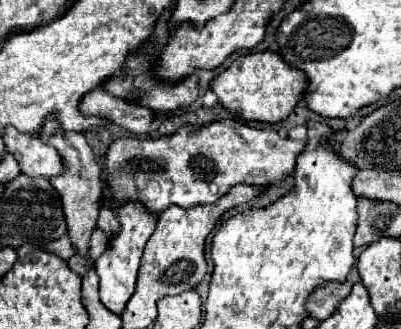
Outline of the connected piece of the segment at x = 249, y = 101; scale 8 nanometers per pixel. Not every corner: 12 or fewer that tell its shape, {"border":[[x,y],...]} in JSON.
{"border":[[277,52],[237,58],[211,82],[243,120],[285,120],[307,88]]}

